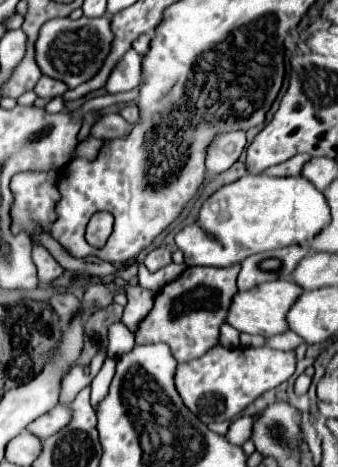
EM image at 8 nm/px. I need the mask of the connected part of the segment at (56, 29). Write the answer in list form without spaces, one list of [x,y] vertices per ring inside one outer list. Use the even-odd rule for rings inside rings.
[[[54,18],[48,20],[38,36],[36,42],[36,62],[42,70],[42,74],[52,76],[60,82],[64,82],[68,88],[76,88],[96,76],[96,72],[102,68],[108,52],[112,50],[112,26],[110,18],[86,18],[70,20],[70,18]]]

